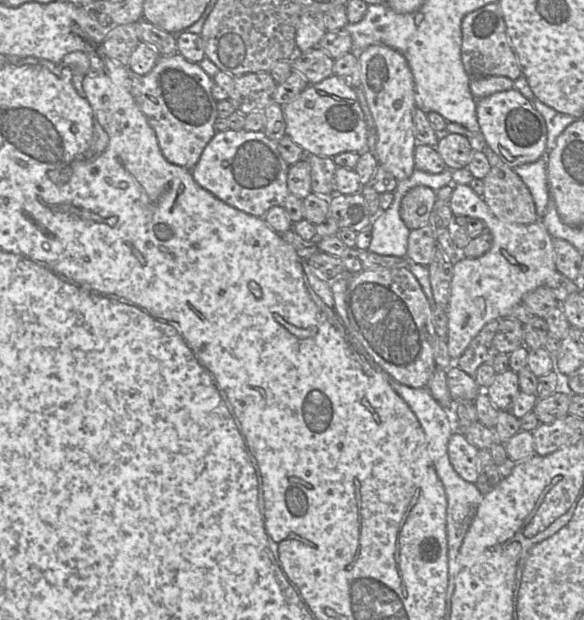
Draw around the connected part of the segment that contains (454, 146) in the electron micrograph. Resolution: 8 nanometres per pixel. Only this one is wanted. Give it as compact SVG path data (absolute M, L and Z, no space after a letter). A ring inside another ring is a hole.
M439 132L439 140L435 147L444 161L446 168L457 170L465 168L472 159L474 144L465 136Z

